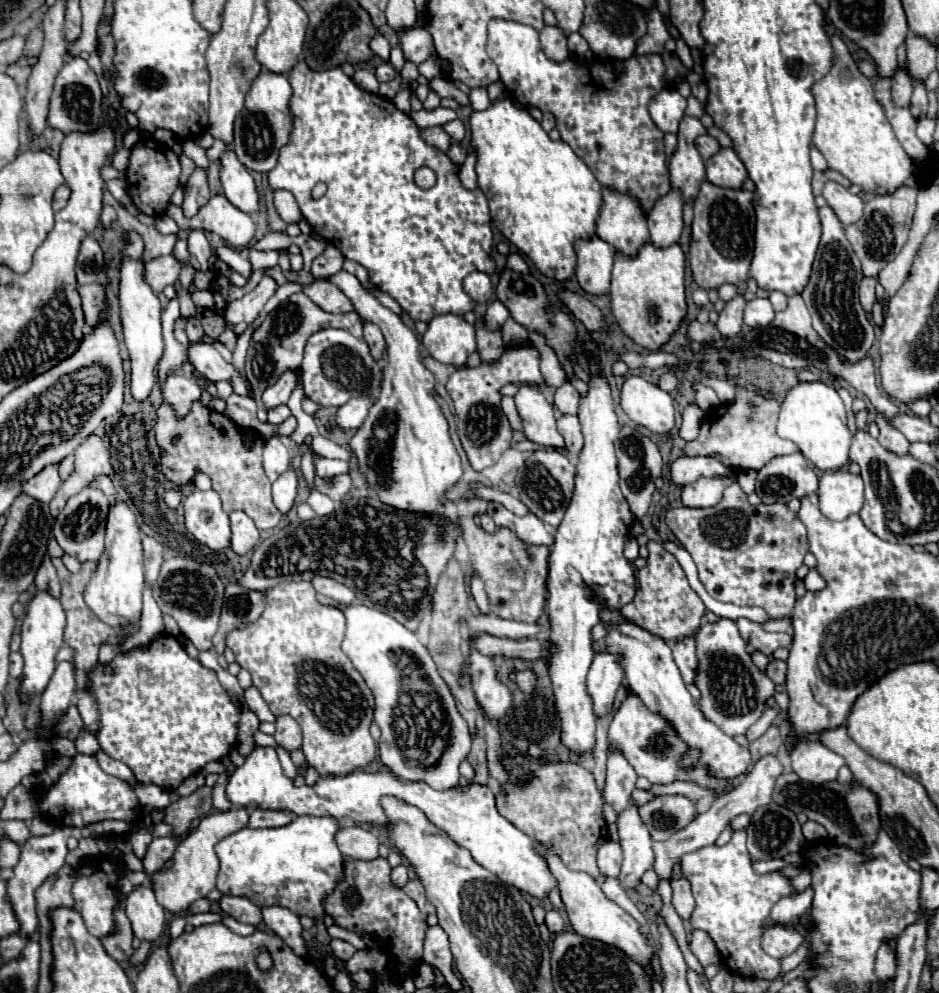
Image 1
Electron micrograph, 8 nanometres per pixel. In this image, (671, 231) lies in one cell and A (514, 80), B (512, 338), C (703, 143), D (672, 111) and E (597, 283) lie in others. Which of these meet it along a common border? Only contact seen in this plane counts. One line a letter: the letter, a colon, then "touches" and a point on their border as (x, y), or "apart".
A: touches (658, 198)
B: apart
C: apart
D: apart
E: apart

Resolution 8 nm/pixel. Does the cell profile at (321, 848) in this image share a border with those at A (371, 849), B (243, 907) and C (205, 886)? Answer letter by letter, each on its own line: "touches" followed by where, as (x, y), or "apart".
A: touches (338, 843)
B: touches (246, 897)
C: touches (216, 852)

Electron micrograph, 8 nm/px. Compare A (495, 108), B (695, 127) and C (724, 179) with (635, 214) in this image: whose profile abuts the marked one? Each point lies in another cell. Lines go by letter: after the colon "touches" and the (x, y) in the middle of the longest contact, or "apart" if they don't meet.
A: touches (599, 209)
B: apart
C: apart

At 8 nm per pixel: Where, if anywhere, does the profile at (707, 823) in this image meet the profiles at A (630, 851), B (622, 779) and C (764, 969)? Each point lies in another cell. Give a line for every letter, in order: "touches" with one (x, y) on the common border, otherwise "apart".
A: touches (653, 854)
B: apart
C: touches (695, 850)

